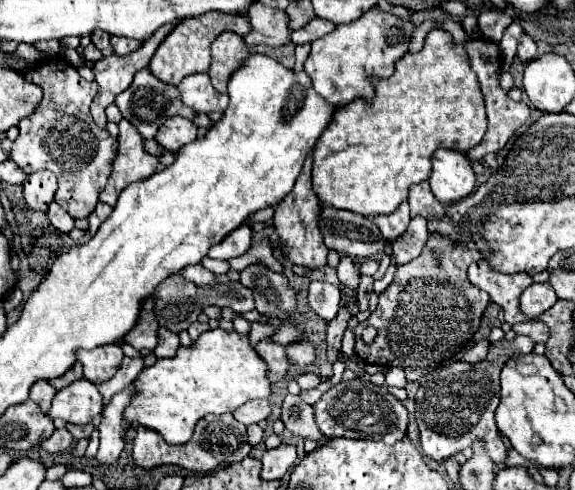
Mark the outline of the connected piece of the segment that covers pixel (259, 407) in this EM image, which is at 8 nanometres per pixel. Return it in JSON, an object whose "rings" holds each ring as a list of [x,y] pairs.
{"rings":[[[250,401],[246,403],[242,409],[234,411],[234,419],[240,421],[242,425],[252,425],[252,423],[258,423],[262,419],[266,419],[270,415],[270,401]]]}

